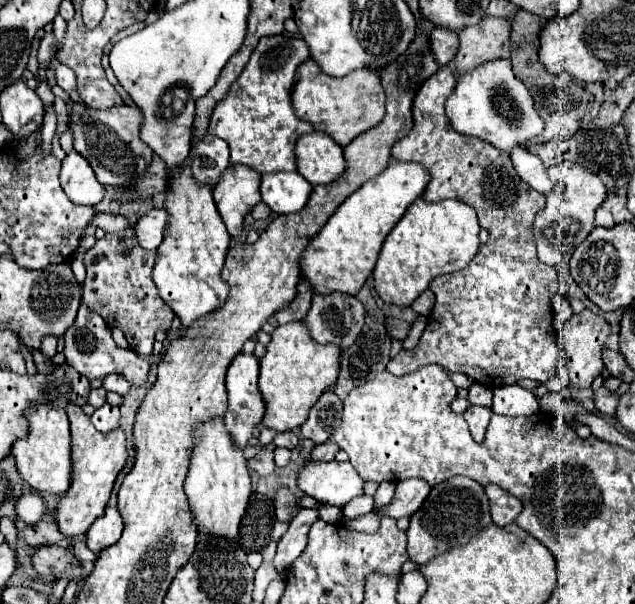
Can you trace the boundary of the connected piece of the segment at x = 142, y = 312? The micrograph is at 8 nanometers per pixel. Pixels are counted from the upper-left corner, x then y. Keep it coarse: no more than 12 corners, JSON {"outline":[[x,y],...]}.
{"outline":[[135,228],[85,254],[83,304],[151,356],[175,318]]}

